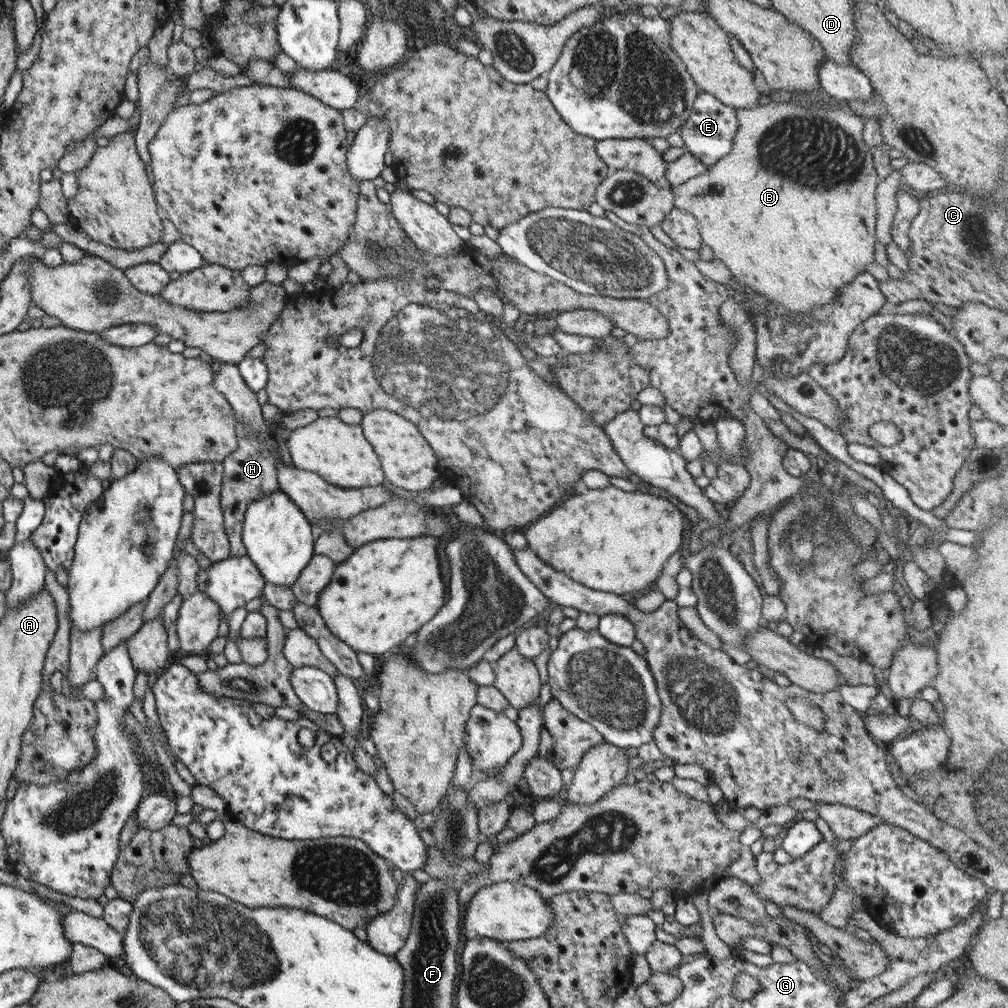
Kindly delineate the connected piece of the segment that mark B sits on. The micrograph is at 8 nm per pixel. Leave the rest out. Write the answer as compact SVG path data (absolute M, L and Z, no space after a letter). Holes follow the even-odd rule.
M772 102L767 104L736 109L737 131L732 138L730 151L722 156L715 164L706 167L699 176L686 180L683 184L671 187L674 206L694 216L702 242L712 250L731 272L733 278L746 284L758 295L765 297L772 303L780 304L786 312L802 313L810 311L813 307L830 303L836 299L840 288L854 279L860 272L865 271L867 264L873 263L873 244L876 239L876 200L874 197L876 184L879 178L871 161L871 150L866 148L862 139L862 117L848 106L841 103L839 106L825 106L822 102L812 102L806 107L793 102ZM769 140L767 146L761 142Z

